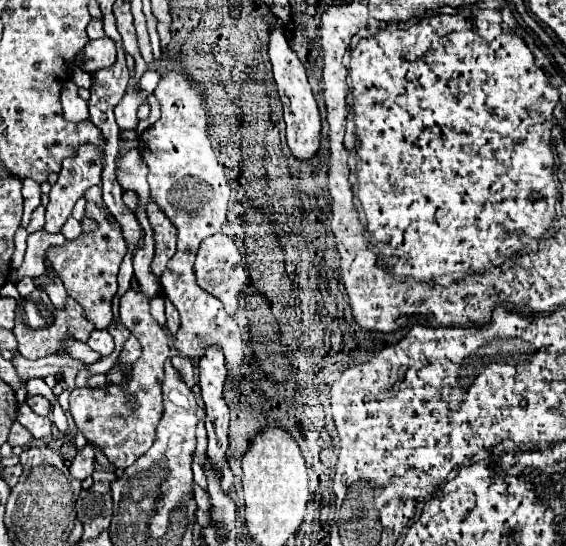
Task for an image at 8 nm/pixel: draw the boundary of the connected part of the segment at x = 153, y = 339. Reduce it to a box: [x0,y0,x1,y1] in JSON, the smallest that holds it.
[70,289,170,469]

